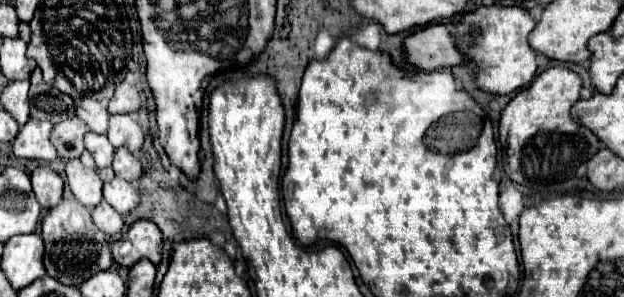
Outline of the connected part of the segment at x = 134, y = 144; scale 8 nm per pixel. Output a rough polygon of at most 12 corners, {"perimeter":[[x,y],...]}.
{"perimeter":[[113,115],[107,137],[131,153],[143,147],[143,129],[131,115]]}

